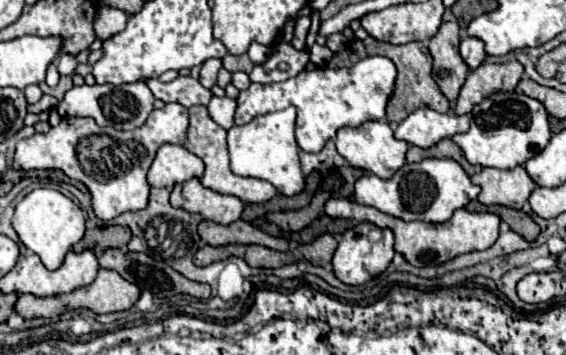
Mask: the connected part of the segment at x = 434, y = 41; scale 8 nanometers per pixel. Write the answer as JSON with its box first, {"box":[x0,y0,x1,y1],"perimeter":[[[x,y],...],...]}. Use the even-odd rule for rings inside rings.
{"box":[428,21,468,101],"perimeter":[[[456,21],[442,23],[438,33],[428,41],[428,49],[434,57],[434,79],[448,101],[456,101],[460,87],[466,81],[468,65],[458,53],[460,27]]]}

